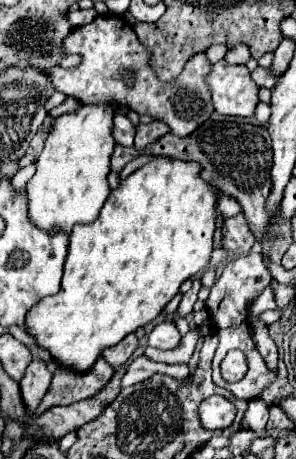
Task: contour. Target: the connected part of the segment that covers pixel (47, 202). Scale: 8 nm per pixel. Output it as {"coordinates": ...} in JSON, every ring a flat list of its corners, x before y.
{"coordinates":[[80,104,74,112,54,118,42,154,36,162,36,174,28,180,28,214,40,230,60,226,70,234,74,224,88,224,98,218,110,184,110,158,116,140,112,136,116,104]]}

